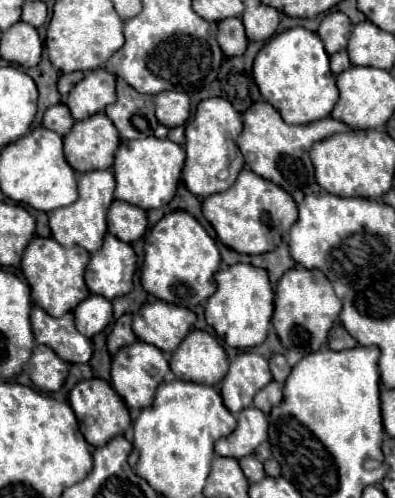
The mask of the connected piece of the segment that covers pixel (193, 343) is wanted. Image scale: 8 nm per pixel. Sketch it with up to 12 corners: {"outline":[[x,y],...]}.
{"outline":[[192,329],[172,353],[178,379],[216,385],[228,355]]}

